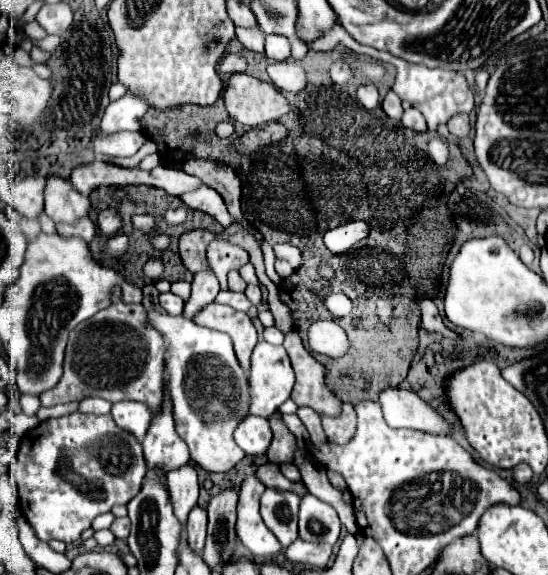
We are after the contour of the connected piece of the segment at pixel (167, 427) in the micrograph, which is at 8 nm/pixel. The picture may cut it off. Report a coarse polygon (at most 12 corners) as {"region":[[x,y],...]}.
{"region":[[168,379],[164,403],[142,439],[148,467],[170,471],[190,461],[174,429]]}

